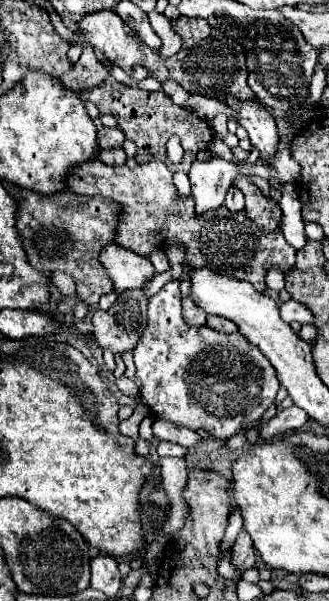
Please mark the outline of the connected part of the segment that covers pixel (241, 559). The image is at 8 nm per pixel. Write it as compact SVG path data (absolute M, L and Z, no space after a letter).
M239 532L235 544L233 544L233 564L243 572L247 568L255 566L255 548L251 544L251 538L247 536L247 532Z

